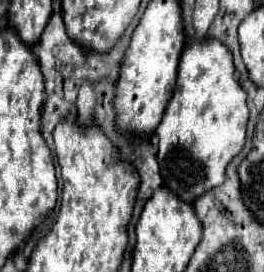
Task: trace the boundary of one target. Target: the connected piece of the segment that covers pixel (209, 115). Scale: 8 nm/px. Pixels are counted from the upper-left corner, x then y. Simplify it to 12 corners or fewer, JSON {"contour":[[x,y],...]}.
{"contour":[[189,40],[155,130],[163,186],[193,202],[243,150],[233,56]]}

